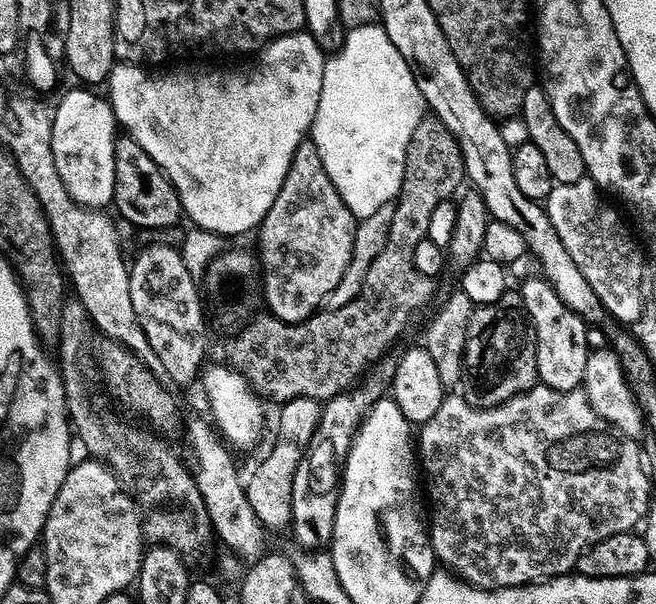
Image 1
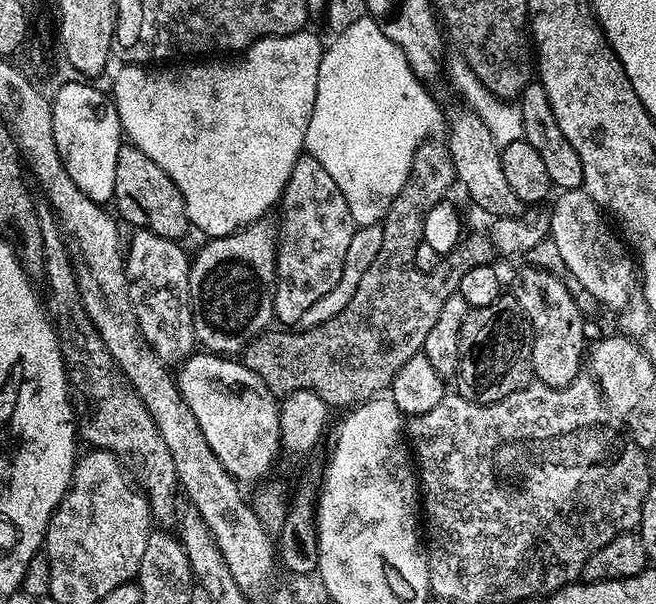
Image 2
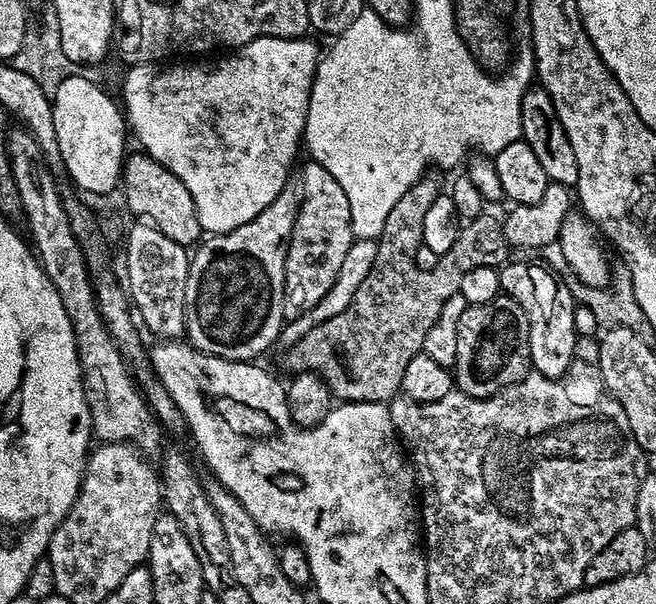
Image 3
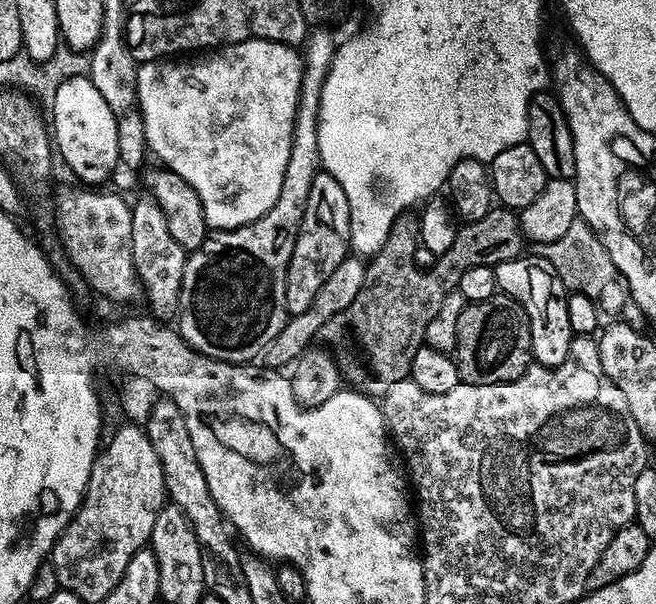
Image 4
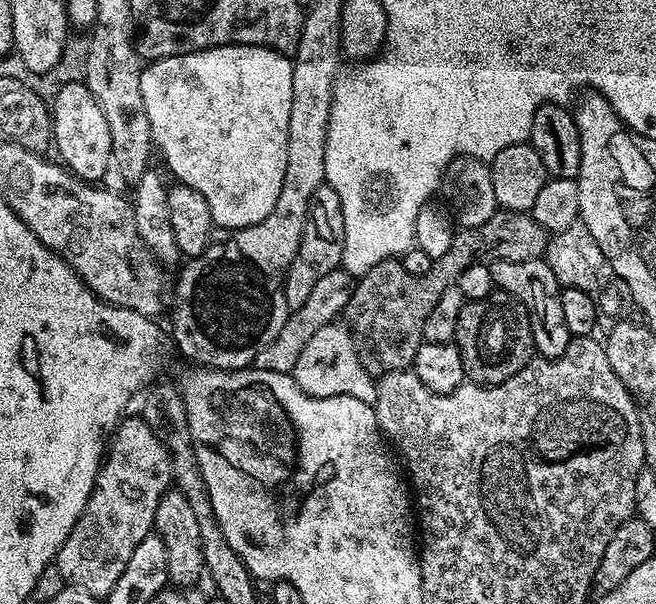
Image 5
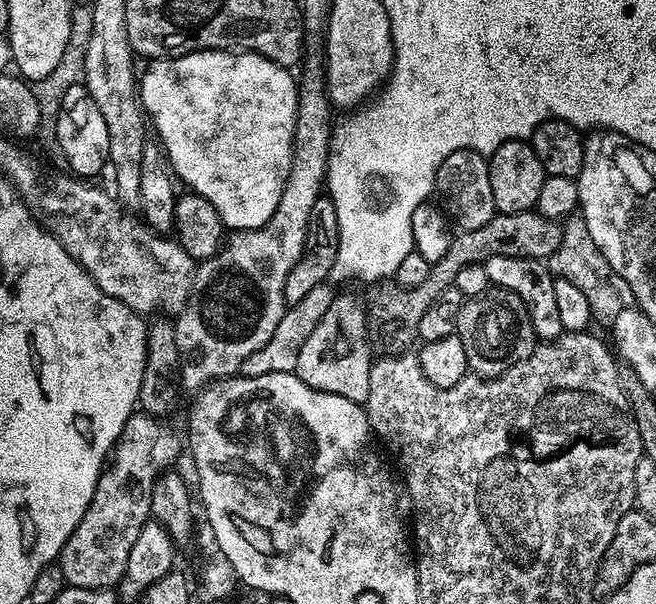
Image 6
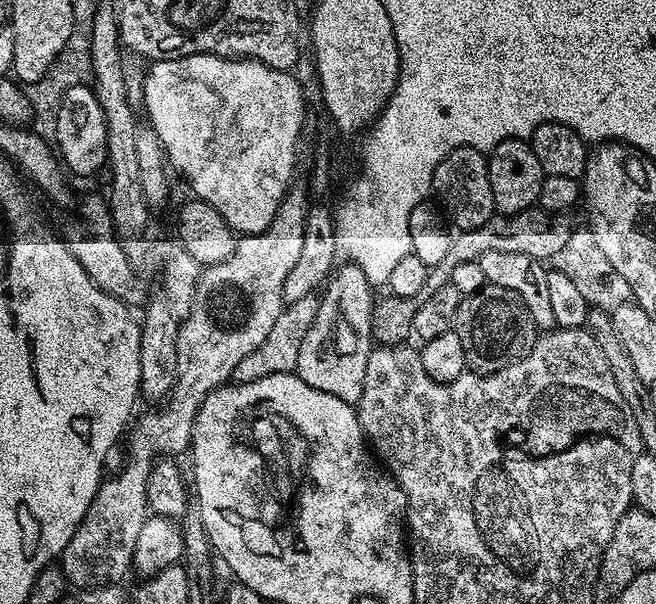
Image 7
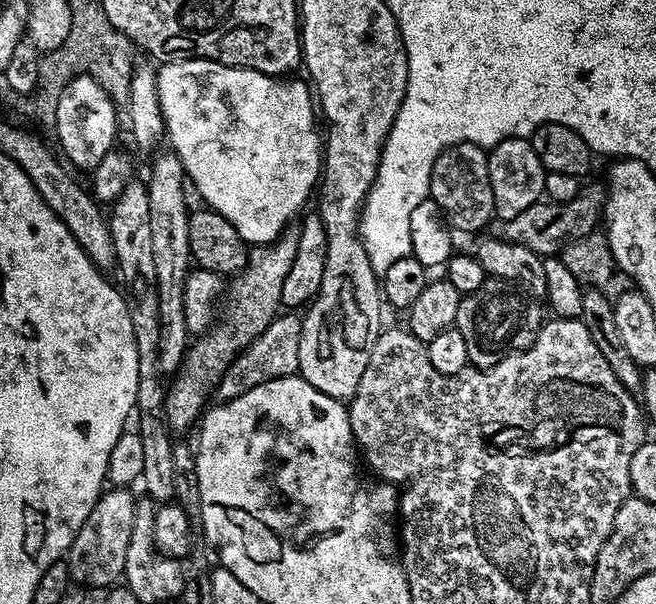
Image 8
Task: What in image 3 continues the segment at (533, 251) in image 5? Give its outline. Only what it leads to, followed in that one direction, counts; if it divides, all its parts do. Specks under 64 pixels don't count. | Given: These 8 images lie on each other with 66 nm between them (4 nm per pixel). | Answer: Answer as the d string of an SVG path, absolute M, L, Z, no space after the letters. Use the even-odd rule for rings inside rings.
M425 174L398 198L390 214L386 214L374 266L370 266L370 274L362 278L362 286L354 290L350 306L346 306L342 314L334 314L334 318L326 318L326 322L314 326L314 330L298 338L294 346L283 349L289 373L313 372L323 378L328 391L340 402L384 404L400 392L402 374L406 374L410 358L423 353L426 333L434 326L446 298L460 291L464 275L477 266L499 269L510 256L503 223L497 217L495 220L481 214L461 227L454 246L438 257L432 272L418 270L416 255L418 246L424 242L422 225L434 198L441 194L439 182L431 174Z

